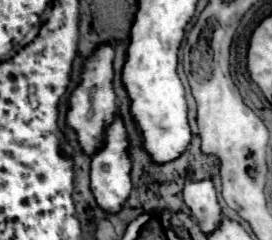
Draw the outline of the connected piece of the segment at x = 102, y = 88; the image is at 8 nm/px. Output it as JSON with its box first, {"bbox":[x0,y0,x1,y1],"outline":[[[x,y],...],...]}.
{"bbox":[66,44,116,156],"outline":[[[102,44],[102,48],[94,48],[94,52],[84,58],[84,66],[80,72],[80,84],[72,90],[68,98],[68,110],[66,110],[66,126],[72,128],[78,136],[78,144],[86,156],[94,156],[94,148],[98,148],[98,140],[102,140],[102,128],[114,120],[116,112],[116,96],[112,90],[112,58],[114,48],[110,44]]]}

